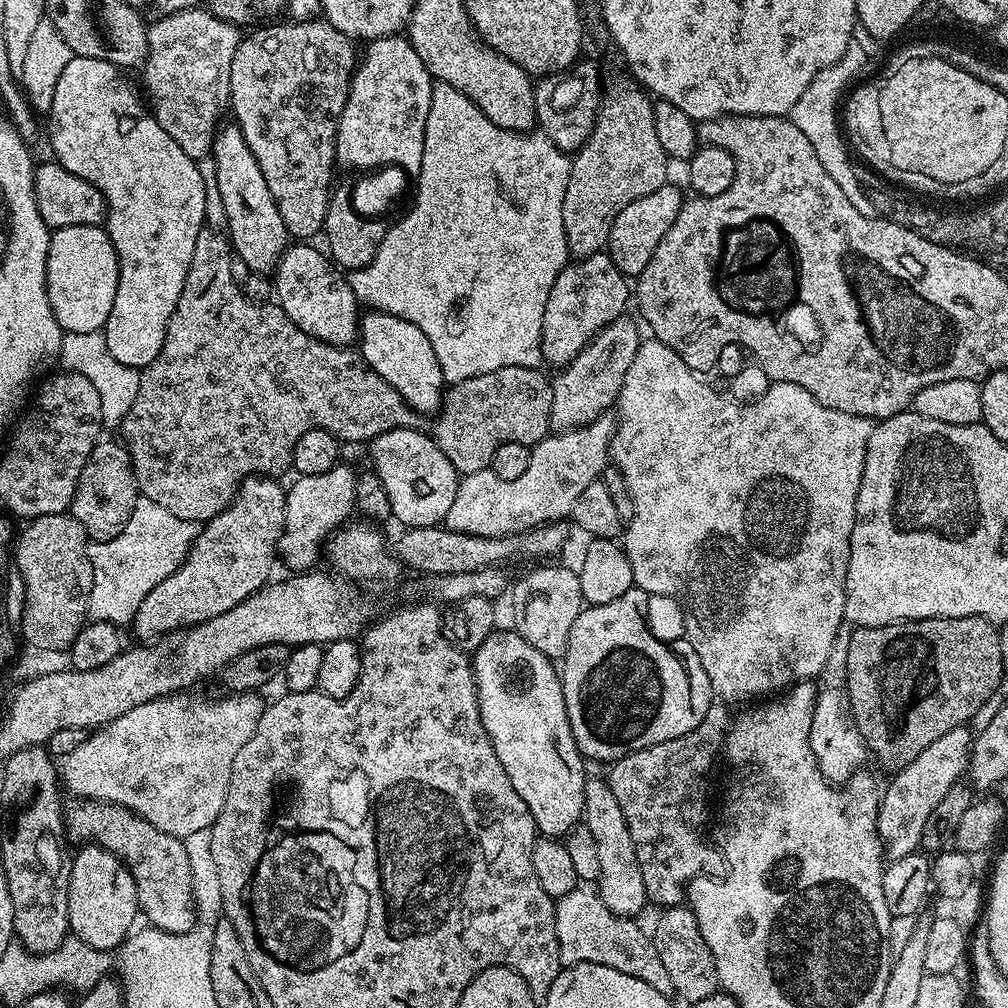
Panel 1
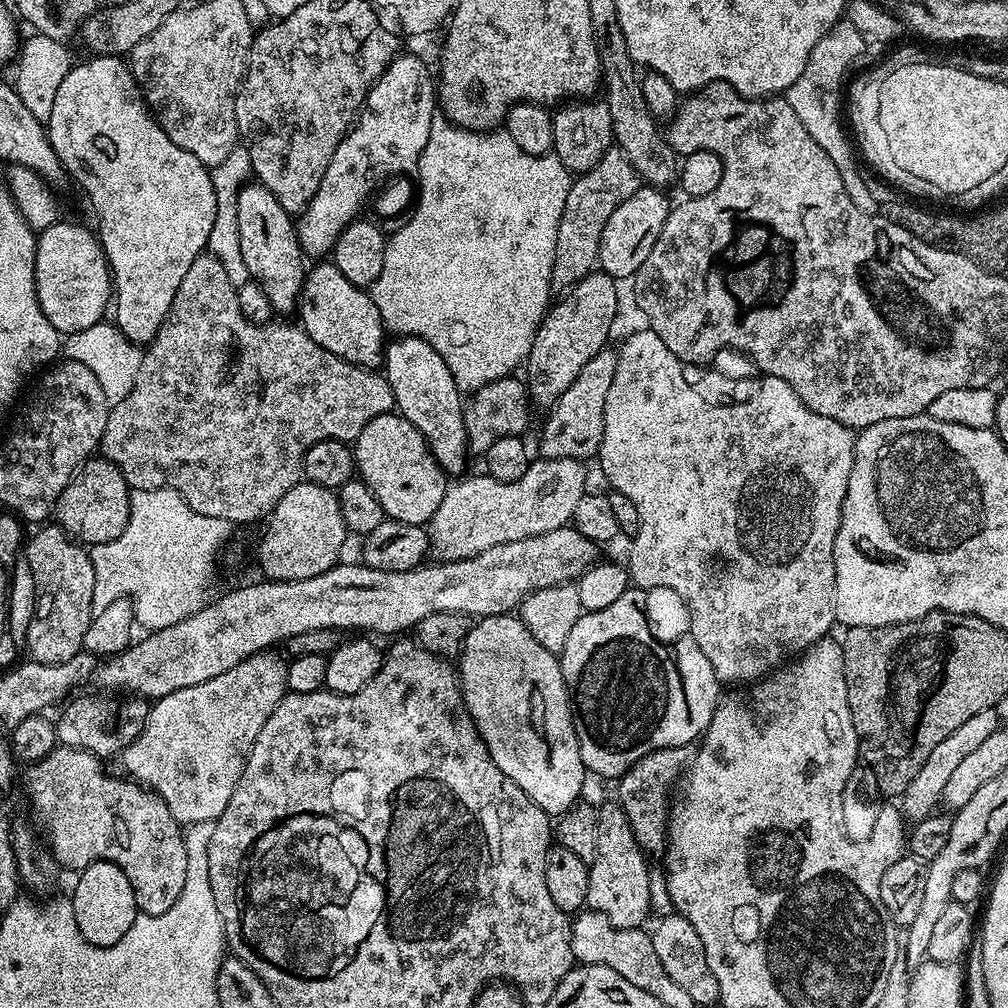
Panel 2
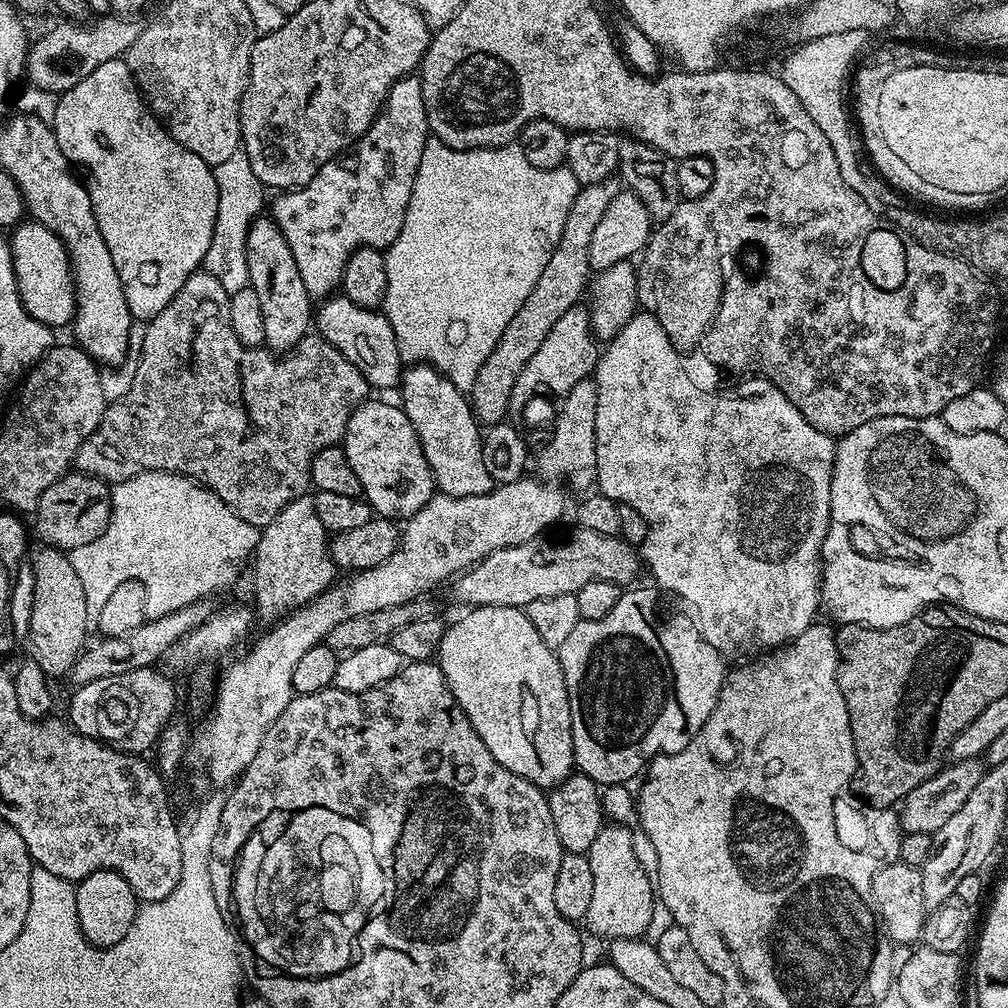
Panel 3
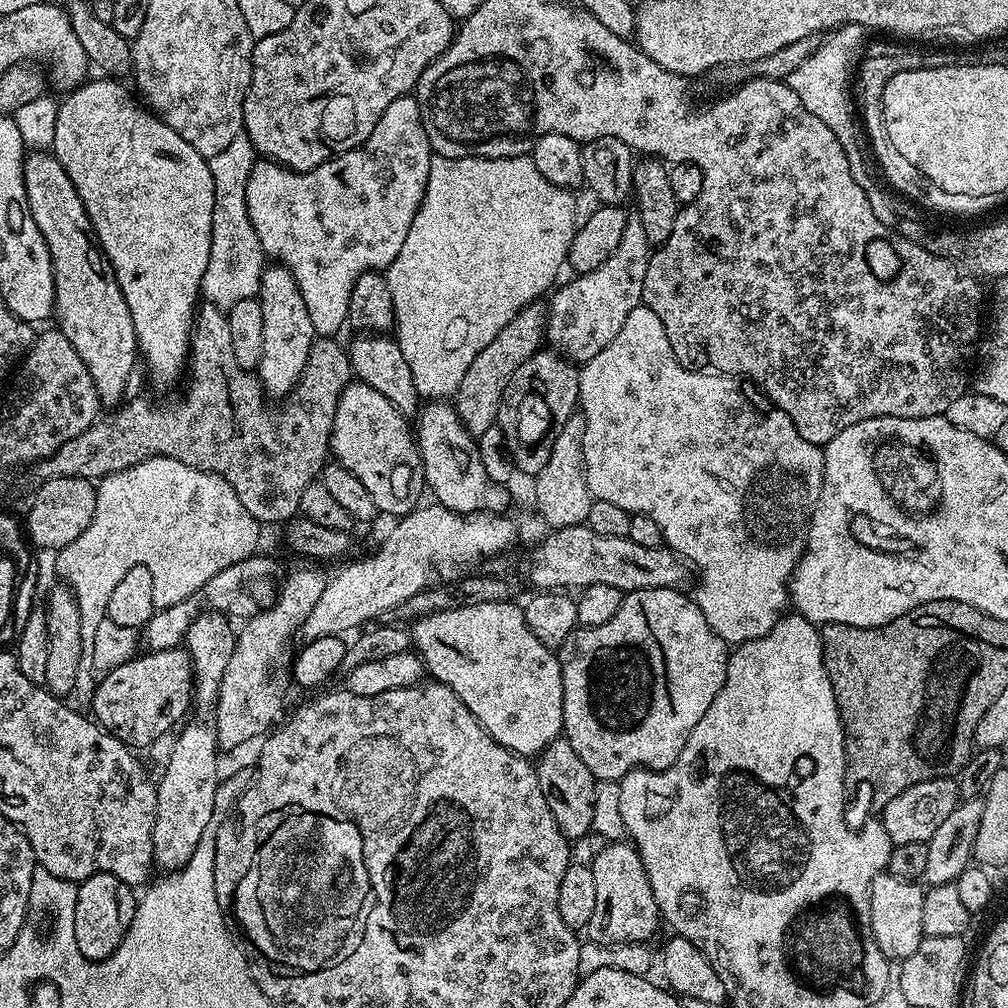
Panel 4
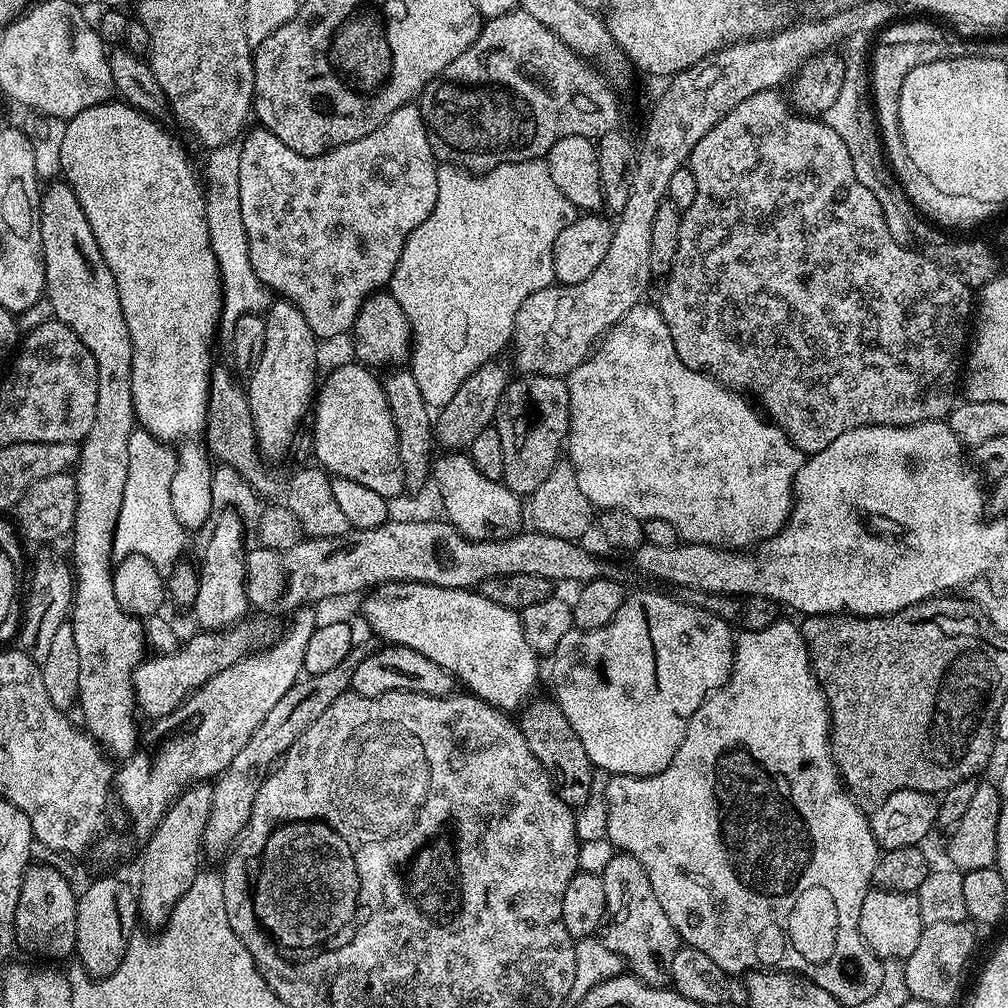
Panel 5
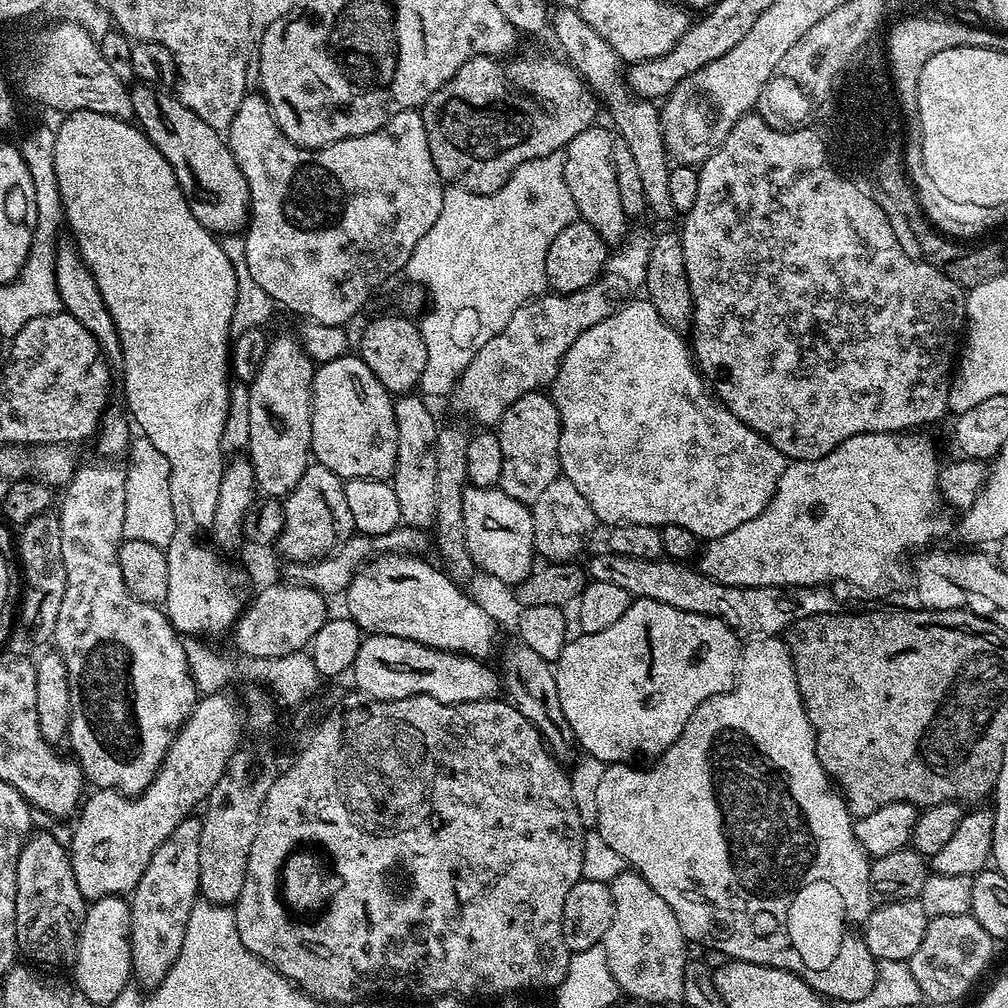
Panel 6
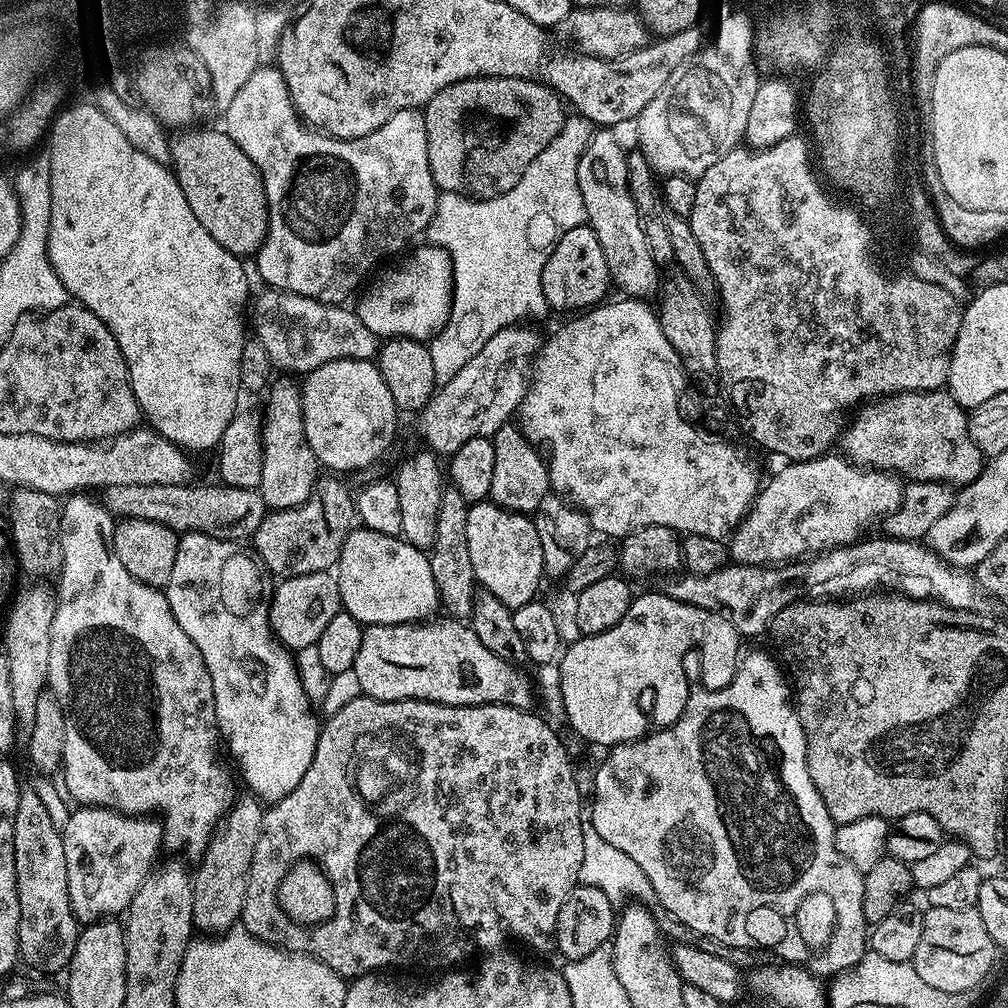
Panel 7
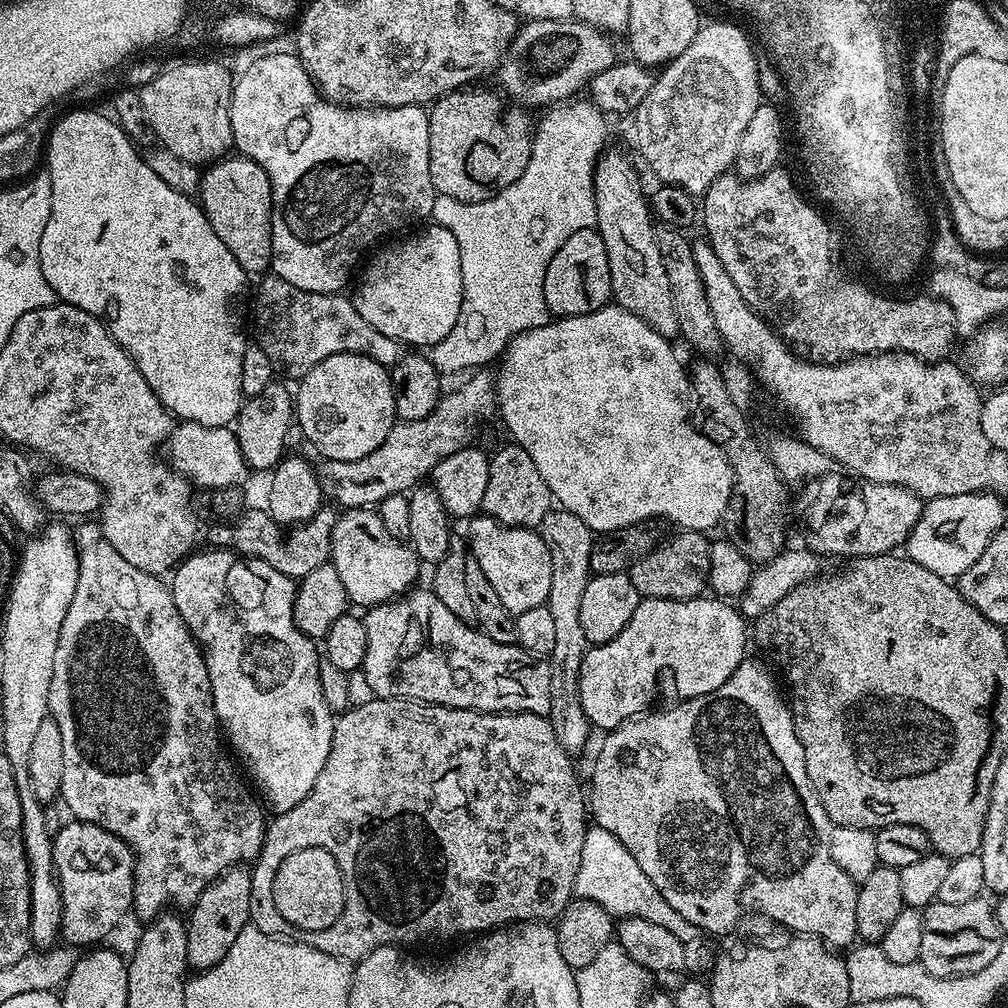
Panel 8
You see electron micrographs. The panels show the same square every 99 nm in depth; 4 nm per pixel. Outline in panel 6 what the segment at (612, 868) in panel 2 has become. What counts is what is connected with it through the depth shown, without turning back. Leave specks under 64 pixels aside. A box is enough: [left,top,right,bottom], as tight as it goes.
[602,870,690,1004]

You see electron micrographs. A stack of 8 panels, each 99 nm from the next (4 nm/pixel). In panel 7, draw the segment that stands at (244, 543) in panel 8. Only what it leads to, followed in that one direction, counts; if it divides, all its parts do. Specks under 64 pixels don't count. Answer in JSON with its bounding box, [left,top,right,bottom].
[250,474,357,577]

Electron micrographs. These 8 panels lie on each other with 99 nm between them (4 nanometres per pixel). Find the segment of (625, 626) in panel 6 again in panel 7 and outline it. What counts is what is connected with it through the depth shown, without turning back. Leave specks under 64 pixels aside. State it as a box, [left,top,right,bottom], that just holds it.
[558,590,742,750]

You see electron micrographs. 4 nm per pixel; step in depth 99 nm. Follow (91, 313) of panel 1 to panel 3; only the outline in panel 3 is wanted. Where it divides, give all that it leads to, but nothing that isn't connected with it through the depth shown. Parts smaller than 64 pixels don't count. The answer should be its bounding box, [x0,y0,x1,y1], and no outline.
[10,222,76,329]

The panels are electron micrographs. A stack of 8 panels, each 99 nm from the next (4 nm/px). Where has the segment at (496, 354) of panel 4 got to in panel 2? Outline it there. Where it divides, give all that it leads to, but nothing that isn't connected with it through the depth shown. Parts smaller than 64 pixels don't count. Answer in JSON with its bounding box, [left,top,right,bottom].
[552,146,642,290]

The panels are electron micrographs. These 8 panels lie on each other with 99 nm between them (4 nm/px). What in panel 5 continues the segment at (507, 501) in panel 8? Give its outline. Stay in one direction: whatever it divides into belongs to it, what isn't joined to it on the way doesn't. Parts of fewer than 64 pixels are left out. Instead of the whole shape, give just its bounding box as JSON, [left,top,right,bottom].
[494,374,570,494]

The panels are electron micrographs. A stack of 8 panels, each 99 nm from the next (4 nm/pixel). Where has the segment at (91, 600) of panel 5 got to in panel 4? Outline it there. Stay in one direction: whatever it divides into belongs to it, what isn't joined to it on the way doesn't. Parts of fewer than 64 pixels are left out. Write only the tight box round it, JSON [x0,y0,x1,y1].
[24,151,138,410]

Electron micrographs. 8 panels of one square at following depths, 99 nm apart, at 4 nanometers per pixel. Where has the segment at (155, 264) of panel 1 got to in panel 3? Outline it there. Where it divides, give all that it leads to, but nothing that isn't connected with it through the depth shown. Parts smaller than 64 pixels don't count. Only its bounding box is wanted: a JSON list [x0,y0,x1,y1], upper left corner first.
[51,58,218,322]

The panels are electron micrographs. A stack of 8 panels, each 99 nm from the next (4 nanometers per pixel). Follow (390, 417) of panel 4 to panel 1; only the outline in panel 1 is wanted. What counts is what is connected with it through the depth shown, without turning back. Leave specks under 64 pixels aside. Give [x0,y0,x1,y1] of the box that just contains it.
[370,427,462,529]

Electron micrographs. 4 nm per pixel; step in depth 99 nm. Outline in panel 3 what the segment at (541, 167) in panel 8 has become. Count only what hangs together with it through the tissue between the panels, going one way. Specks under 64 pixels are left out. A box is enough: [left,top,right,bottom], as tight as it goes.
[382,138,581,393]

